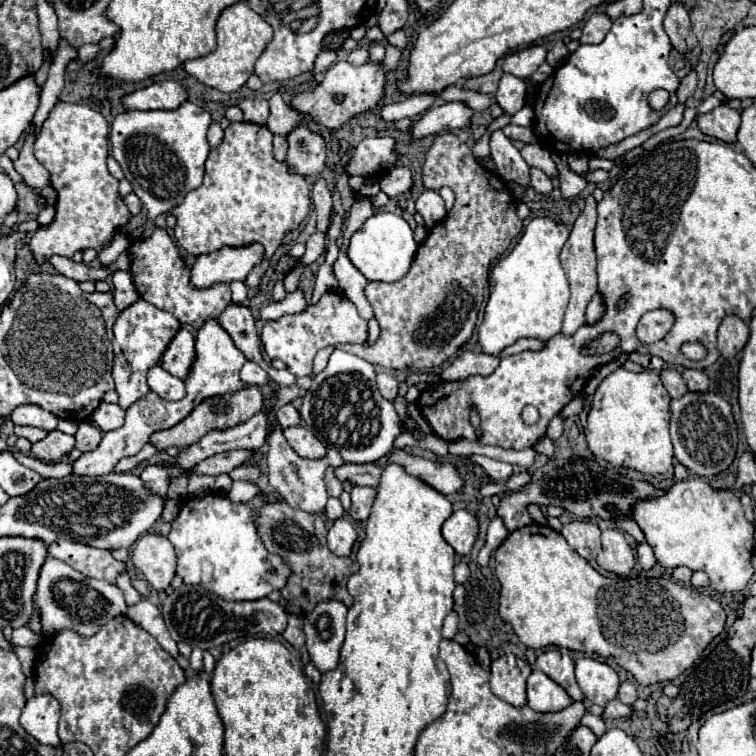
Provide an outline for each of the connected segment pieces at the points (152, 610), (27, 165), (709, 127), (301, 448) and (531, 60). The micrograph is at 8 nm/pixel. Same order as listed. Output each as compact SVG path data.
M143 598L135 606L131 606L127 610L127 618L131 618L137 626L141 626L143 630L147 630L161 644L161 648L167 650L173 658L179 656L177 642L167 634L167 626L165 626L165 622L161 618L159 608L155 604L151 604L147 598Z
M33 134L25 138L19 160L15 160L15 170L25 178L29 186L37 186L37 188L51 186L51 174L45 170L45 166L37 162L33 154Z
M717 106L707 114L701 114L697 118L699 130L707 136L713 136L723 142L735 142L737 130L741 124L741 116L737 110L729 106Z
M303 426L287 428L283 434L285 434L289 446L303 458L323 458L327 454L325 446Z
M535 44L523 50L517 50L503 60L503 72L509 72L517 78L529 78L543 62L545 62L545 48Z

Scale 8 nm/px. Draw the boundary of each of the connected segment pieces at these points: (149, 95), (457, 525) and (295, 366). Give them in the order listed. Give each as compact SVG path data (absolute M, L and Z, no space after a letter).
M161 80L123 96L121 104L125 110L175 110L185 100L187 94L181 84L173 80Z
M455 510L441 528L441 534L445 538L445 542L461 556L469 554L477 534L479 534L479 524L475 520L475 516L471 516L467 510Z
M327 292L317 304L309 304L303 312L285 314L277 320L265 322L261 330L263 350L269 358L279 358L287 364L287 370L295 376L313 374L313 358L317 350L325 346L337 346L347 342L365 342L367 340L367 320L363 320L355 304L337 292Z

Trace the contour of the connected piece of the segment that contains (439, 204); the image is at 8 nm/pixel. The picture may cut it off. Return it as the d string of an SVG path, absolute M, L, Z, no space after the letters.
M425 190L419 198L417 198L417 212L421 214L421 218L425 220L427 228L433 228L437 222L441 222L445 218L445 204L443 198L435 192L435 190Z

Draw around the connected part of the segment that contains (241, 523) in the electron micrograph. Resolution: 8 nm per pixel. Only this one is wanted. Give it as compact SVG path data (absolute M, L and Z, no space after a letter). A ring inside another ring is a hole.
M209 494L203 498L191 498L189 502L183 504L179 516L171 522L171 532L169 540L175 546L179 566L177 574L183 578L185 584L199 584L205 590L215 592L221 598L227 600L259 600L265 598L273 590L281 590L289 578L289 566L283 562L281 556L271 554L265 550L261 538L257 536L255 530L255 514L265 502L261 496L255 496L249 502L243 504L233 504L225 494Z

